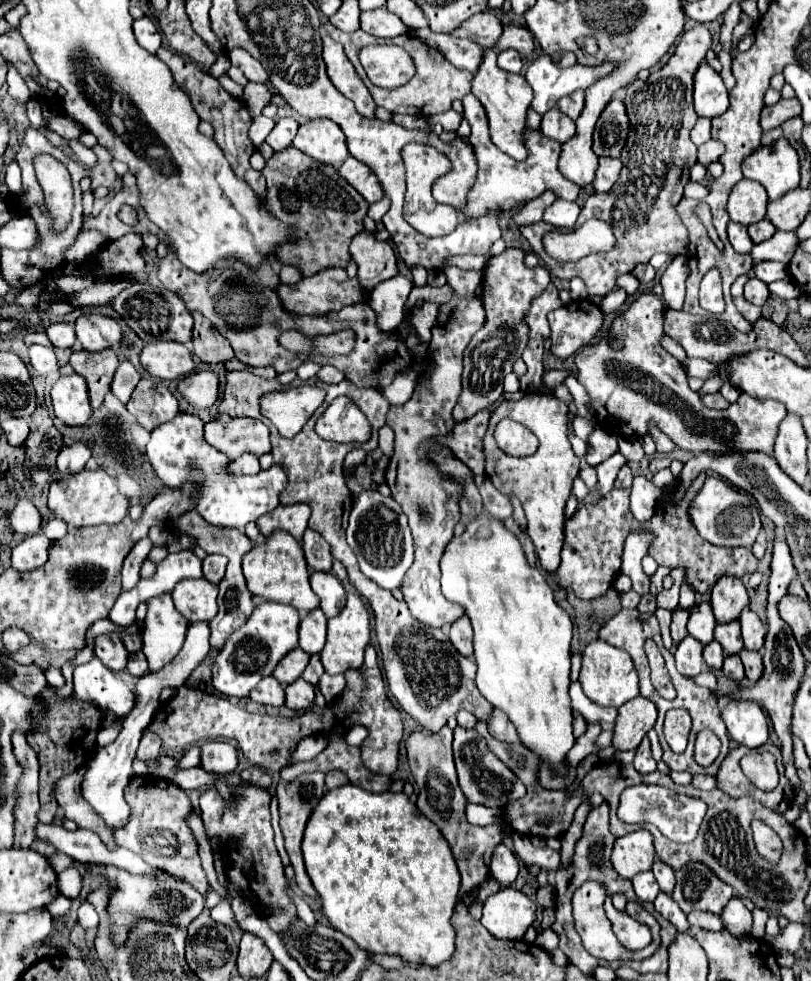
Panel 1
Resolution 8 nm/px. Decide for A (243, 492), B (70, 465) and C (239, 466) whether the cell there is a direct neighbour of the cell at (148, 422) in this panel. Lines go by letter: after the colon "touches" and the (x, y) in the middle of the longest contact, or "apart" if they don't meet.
A: touches (165, 421)
B: apart
C: apart

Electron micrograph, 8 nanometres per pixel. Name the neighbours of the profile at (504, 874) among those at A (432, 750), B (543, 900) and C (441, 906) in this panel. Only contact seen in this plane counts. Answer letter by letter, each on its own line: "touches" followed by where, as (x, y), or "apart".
A: touches (491, 857)
B: apart
C: apart

